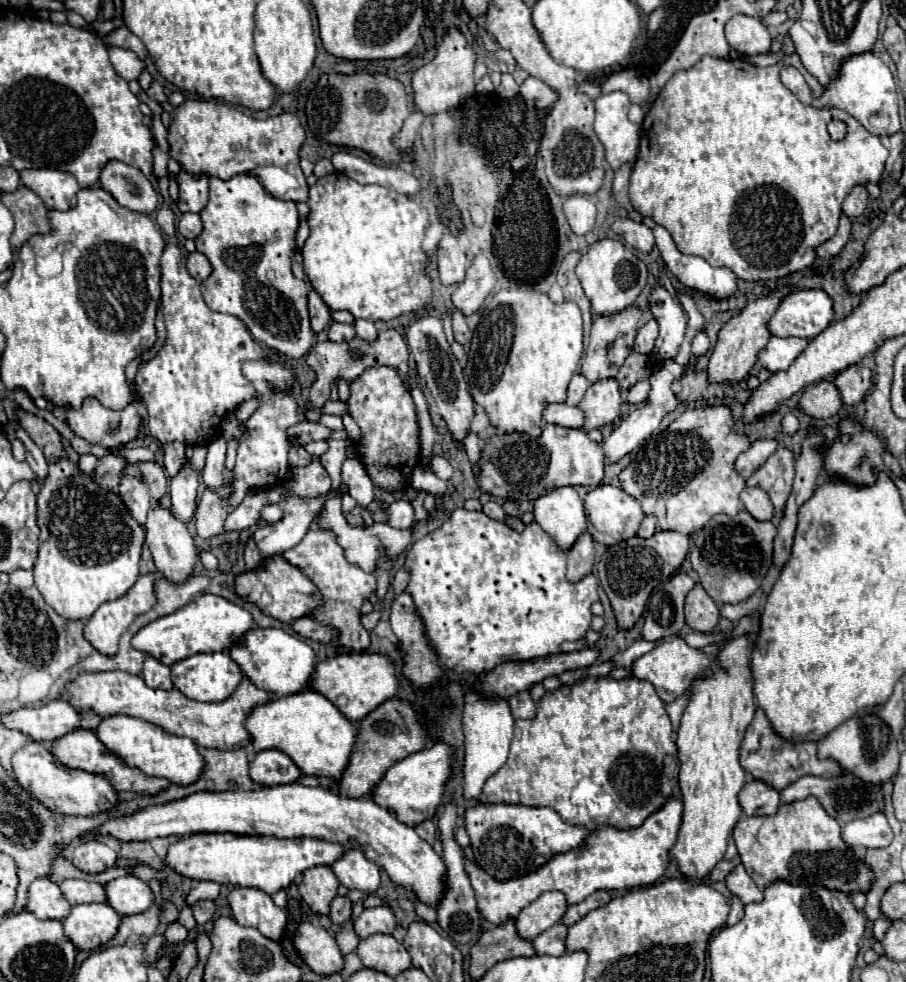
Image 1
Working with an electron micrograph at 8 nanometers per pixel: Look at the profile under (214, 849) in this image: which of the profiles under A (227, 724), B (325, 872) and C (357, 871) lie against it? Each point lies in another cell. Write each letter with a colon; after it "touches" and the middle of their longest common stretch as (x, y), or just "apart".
A: apart
B: touches (310, 868)
C: touches (340, 857)

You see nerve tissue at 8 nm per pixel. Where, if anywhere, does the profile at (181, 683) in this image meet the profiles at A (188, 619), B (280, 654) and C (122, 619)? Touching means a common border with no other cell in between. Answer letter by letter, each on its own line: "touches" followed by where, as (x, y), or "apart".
A: touches (197, 654)
B: touches (236, 662)
C: apart

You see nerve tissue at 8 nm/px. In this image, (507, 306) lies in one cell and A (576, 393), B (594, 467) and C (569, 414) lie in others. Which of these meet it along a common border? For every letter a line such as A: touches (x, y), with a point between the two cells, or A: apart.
A: touches (568, 385)
B: touches (523, 432)
C: touches (546, 405)

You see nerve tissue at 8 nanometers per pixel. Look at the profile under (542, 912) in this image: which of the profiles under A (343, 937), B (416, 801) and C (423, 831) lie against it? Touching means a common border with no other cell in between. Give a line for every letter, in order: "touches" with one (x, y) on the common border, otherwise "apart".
A: apart
B: apart
C: apart

